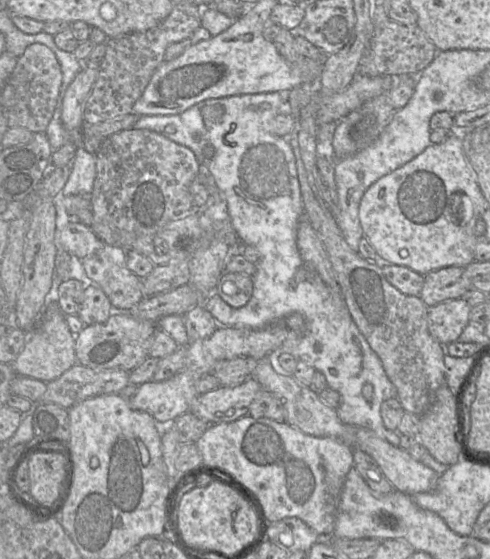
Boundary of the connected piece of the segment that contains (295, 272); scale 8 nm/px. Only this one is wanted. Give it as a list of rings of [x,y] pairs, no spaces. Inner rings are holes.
[[[281,92],[211,98],[180,114],[140,116],[133,128],[157,132],[171,141],[191,149],[203,170],[224,194],[230,220],[240,241],[245,245],[253,246],[259,253],[256,263],[257,270],[252,276],[252,297],[245,306],[233,308],[217,293],[212,293],[204,302],[205,309],[213,315],[219,326],[261,329],[282,322],[292,313],[302,314],[306,321],[304,334],[297,339],[288,337],[279,352],[291,353],[297,359],[306,361],[315,370],[324,374],[328,387],[339,392],[341,396],[340,406],[336,411],[344,424],[370,429],[379,437],[399,447],[400,432],[387,429],[381,416],[381,404],[390,398],[397,398],[395,386],[388,378],[380,358],[358,329],[344,297],[330,291],[319,274],[302,260],[297,247],[297,227],[305,209],[296,158],[288,138],[271,133],[271,122],[282,111],[286,99],[287,93]],[[215,104],[222,105],[225,108],[225,114],[218,121],[212,121],[211,127],[208,128],[202,117],[202,108]],[[207,145],[212,145],[215,149],[215,154],[211,159],[204,157],[204,148]]]

